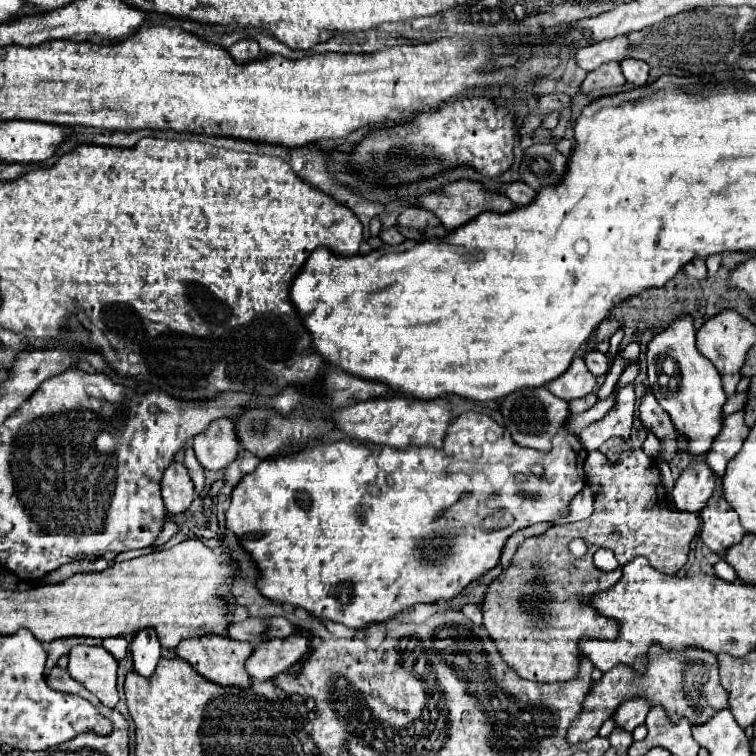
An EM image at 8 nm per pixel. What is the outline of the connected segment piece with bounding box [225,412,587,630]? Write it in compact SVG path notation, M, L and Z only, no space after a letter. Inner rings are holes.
M475 412L459 416L451 424L449 432L459 432L461 442L465 442L465 446L461 448L459 454L449 454L449 446L443 446L441 450L431 448L431 446L393 450L389 446L365 446L365 444L353 442L353 440L337 440L337 442L321 442L321 444L315 444L313 448L303 448L297 452L297 456L289 454L289 456L273 458L273 460L263 460L251 474L243 476L231 494L231 504L229 504L225 518L227 518L227 530L231 530L239 538L239 544L251 554L251 560L257 564L259 578L261 578L261 580L257 580L259 592L269 600L305 608L307 612L311 612L319 620L339 622L347 628L355 628L355 630L365 628L375 622L385 622L385 620L393 618L395 614L413 608L419 602L433 604L439 600L453 600L455 596L459 596L465 590L467 584L475 582L485 572L489 572L497 566L503 544L513 532L527 528L531 524L537 524L537 522L551 522L553 518L561 516L567 510L573 496L585 486L583 464L587 458L587 450L583 448L579 438L569 434L567 430L559 430L559 436L553 438L555 446L551 452L537 452L531 448L521 448L517 442L513 442L507 428L499 426L489 416L475 414ZM489 464L497 466L497 476L489 474L489 468L487 468ZM533 464L541 464L545 468L545 478L537 478L529 472L529 468ZM523 492L533 492L533 494L539 494L541 498L531 500L531 498L525 498ZM495 512L511 512L513 522L501 530L483 530L481 522Z

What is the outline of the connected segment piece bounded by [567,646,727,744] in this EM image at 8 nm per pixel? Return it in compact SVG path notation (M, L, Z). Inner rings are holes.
M653 646L645 674L637 674L629 666L615 666L591 686L589 694L585 696L581 714L571 722L567 730L567 742L577 744L597 736L601 724L615 714L621 702L631 698L645 698L649 706L661 706L673 724L677 724L681 718L687 718L691 726L699 726L701 722L713 718L717 710L727 708L727 694L719 684L719 664L715 654L695 648L667 654L661 646Z

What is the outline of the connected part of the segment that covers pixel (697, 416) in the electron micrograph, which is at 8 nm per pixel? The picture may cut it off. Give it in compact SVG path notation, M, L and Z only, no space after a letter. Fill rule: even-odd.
M689 316L679 318L653 338L647 348L647 364L653 396L671 416L677 434L687 440L683 450L691 456L705 456L723 428L723 404L727 402L727 396L717 368L713 368L713 364L695 348L695 328Z

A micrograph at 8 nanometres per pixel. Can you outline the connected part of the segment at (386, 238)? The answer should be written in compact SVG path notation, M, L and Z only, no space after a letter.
M389 228L389 230L381 232L381 240L383 240L383 244L401 244L401 242L405 242L405 236L397 228Z

